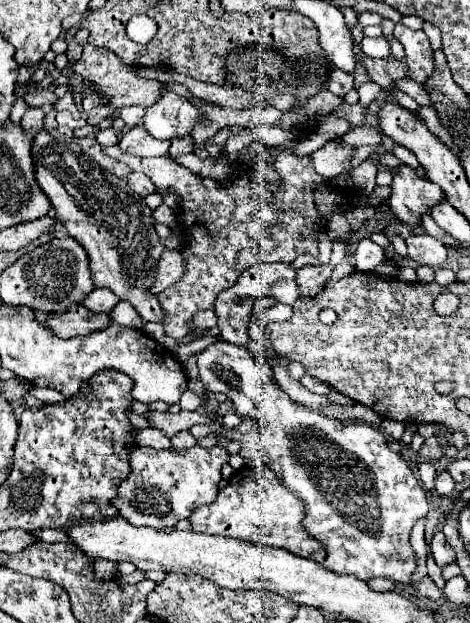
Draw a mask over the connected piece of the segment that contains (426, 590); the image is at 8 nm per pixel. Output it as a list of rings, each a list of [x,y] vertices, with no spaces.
[[[426,576],[422,582],[418,582],[418,584],[414,584],[414,588],[422,594],[422,596],[426,596],[426,598],[430,598],[430,600],[434,600],[434,602],[438,602],[438,604],[442,604],[444,600],[446,600],[446,596],[444,596],[444,592],[434,584],[434,580],[430,578],[430,576]]]

